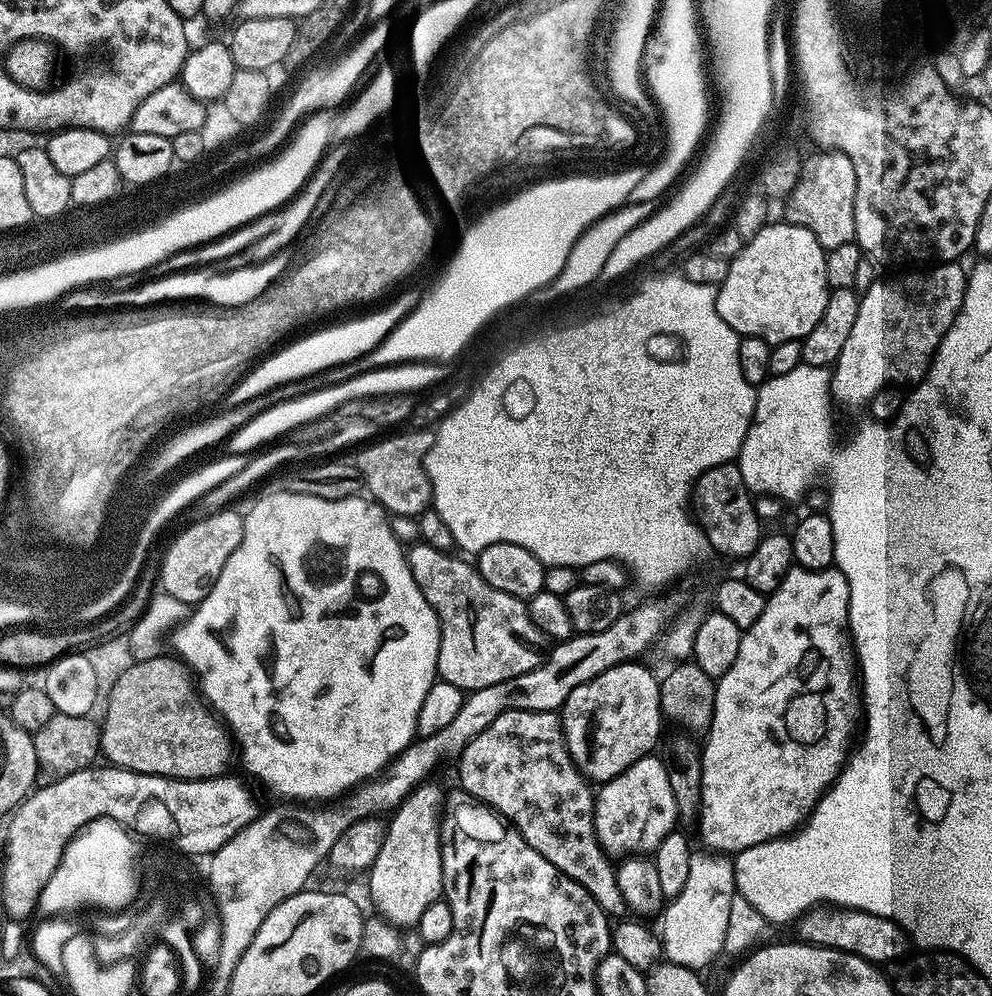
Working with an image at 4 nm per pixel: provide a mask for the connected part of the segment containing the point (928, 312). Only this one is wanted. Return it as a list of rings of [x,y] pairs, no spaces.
[[[956,262],[946,264],[938,264],[929,267],[927,270],[912,270],[909,276],[900,276],[897,280],[884,280],[878,278],[873,285],[870,286],[864,295],[860,296],[860,305],[858,306],[858,319],[854,322],[853,328],[850,330],[850,338],[846,338],[846,346],[842,346],[842,354],[838,354],[834,367],[830,372],[830,396],[833,401],[836,400],[844,408],[860,408],[863,409],[874,398],[874,394],[878,394],[889,386],[900,386],[898,384],[908,384],[907,386],[915,386],[923,380],[924,375],[928,372],[928,367],[932,364],[934,354],[938,350],[938,346],[942,342],[942,338],[946,334],[946,330],[950,330],[950,326],[956,320],[956,315],[960,312],[960,307],[964,301],[966,294],[966,286],[968,285],[969,273],[960,269],[961,265]]]

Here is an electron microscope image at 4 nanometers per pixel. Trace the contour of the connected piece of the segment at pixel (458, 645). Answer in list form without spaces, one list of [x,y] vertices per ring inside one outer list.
[[[425,542],[413,543],[406,552],[414,582],[418,582],[418,590],[422,590],[426,602],[430,602],[440,623],[437,677],[469,693],[482,690],[482,686],[494,686],[494,682],[506,682],[506,678],[518,678],[518,674],[526,674],[537,668],[546,655],[546,637],[533,622],[527,603],[516,596],[502,594],[502,590],[494,590],[494,586],[490,586],[486,578],[482,578],[475,563],[468,561],[467,564],[466,561],[459,560],[464,558],[451,554],[451,551],[436,549]]]

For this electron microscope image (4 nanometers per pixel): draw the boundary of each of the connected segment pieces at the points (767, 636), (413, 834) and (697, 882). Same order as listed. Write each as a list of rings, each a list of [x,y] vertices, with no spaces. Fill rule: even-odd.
[[[833,566],[812,572],[809,568],[792,567],[782,578],[776,592],[765,599],[762,618],[754,622],[754,626],[743,629],[738,658],[734,658],[734,666],[726,670],[726,674],[719,677],[716,683],[716,701],[713,706],[712,722],[706,729],[706,736],[702,744],[702,790],[700,791],[700,806],[698,809],[698,825],[700,824],[700,840],[705,849],[716,854],[735,854],[746,850],[750,846],[758,846],[767,840],[774,840],[777,836],[791,833],[816,807],[820,797],[828,791],[840,769],[845,767],[850,756],[848,739],[852,736],[852,723],[857,723],[862,712],[862,700],[858,695],[858,684],[854,679],[854,649],[850,643],[848,631],[848,603],[850,590],[846,578],[840,569]]]
[[[425,782],[402,801],[399,808],[391,813],[390,822],[387,821],[384,841],[378,852],[377,860],[373,862],[367,873],[368,892],[376,903],[375,911],[395,926],[415,926],[422,918],[426,906],[441,899],[444,891],[444,871],[442,870],[442,854],[440,853],[440,831],[442,813],[445,811],[444,792],[433,782]]]
[[[706,852],[693,853],[689,877],[682,890],[663,909],[660,937],[665,959],[693,970],[702,970],[724,949],[724,938],[730,915],[730,905],[737,893],[729,859]]]

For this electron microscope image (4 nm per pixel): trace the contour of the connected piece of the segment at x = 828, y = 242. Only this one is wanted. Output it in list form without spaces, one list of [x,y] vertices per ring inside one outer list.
[[[820,150],[817,153],[817,156],[807,157],[803,161],[803,168],[797,184],[786,200],[788,209],[785,210],[783,219],[789,224],[797,224],[810,230],[810,234],[814,234],[814,238],[818,238],[818,242],[827,250],[846,246],[856,239],[856,231],[854,230],[854,194],[856,193],[854,162],[850,162],[850,158],[841,152]]]

